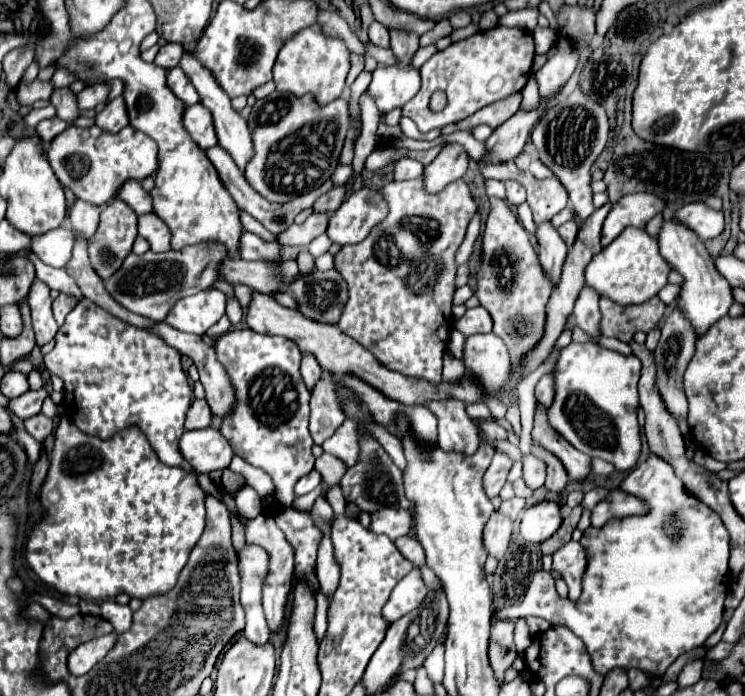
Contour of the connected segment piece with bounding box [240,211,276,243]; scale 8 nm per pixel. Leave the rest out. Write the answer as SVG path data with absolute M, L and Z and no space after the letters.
M242 211L240 221L242 221L242 227L244 227L246 231L250 231L250 233L254 233L254 235L262 237L262 239L266 239L268 243L276 243L276 235L272 235L270 231L266 231L266 229L262 227L262 223L258 223L254 217L246 215L246 211Z

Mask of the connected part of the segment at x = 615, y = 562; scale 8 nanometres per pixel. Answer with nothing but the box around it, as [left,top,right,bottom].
[520,453,728,675]

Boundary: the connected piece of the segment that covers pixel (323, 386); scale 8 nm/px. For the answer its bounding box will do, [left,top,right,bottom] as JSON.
[309,369,346,445]

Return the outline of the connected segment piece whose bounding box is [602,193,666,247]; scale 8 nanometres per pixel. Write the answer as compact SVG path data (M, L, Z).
M632 193L622 197L618 203L614 203L612 211L604 221L602 247L610 245L628 225L644 229L646 223L664 209L666 209L664 201L650 193Z

